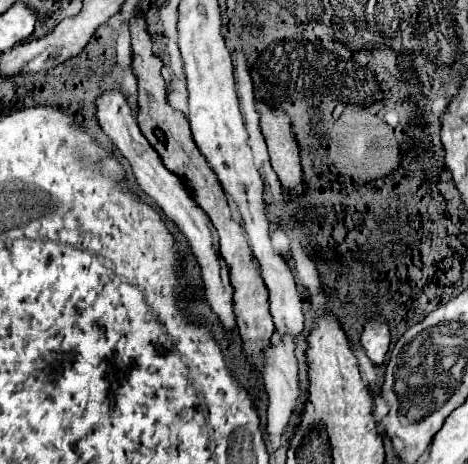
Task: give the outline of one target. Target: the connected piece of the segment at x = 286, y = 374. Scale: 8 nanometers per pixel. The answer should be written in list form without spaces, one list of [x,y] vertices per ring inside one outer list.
[[[277,334],[273,336],[273,348],[267,352],[267,364],[263,370],[263,382],[265,390],[269,396],[269,406],[267,406],[267,434],[271,442],[277,442],[283,434],[285,428],[291,422],[293,408],[299,408],[305,402],[305,392],[301,388],[299,380],[299,368],[297,368],[297,358],[293,352],[293,344],[289,340],[277,340]]]

